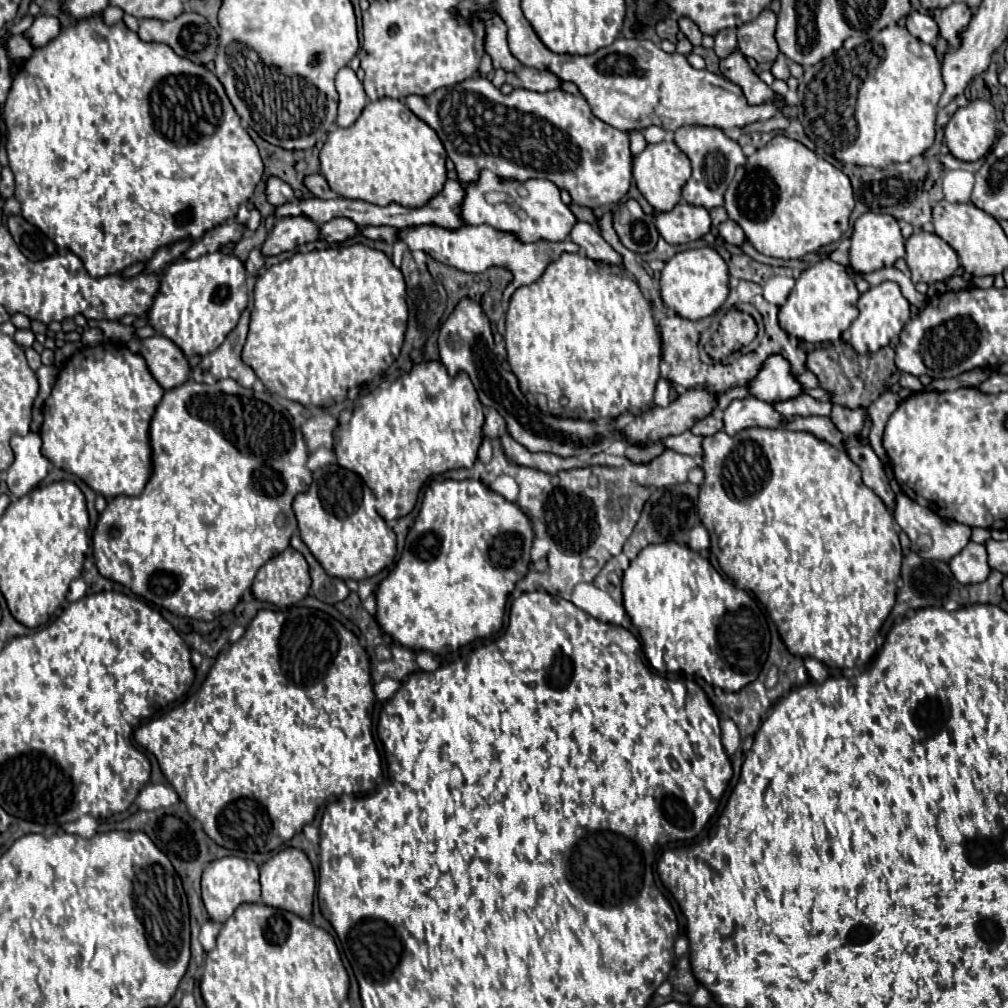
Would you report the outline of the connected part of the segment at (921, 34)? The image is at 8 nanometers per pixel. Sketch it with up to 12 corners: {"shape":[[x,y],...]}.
{"shape":[[912,11],[906,27],[924,43],[934,43],[938,25],[930,15]]}

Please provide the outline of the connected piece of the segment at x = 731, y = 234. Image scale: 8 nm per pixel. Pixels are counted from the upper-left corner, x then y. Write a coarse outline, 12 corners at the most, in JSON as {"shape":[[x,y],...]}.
{"shape":[[730,219],[720,225],[720,235],[730,245],[746,241],[744,231]]}

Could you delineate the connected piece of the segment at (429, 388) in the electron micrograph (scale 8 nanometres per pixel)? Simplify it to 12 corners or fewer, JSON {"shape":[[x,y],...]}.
{"shape":[[424,361],[336,429],[386,519],[476,461],[484,407]]}

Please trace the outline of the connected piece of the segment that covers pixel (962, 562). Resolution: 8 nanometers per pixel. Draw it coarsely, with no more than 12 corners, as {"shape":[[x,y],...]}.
{"shape":[[970,541],[950,561],[962,585],[982,583],[990,575],[984,543]]}

